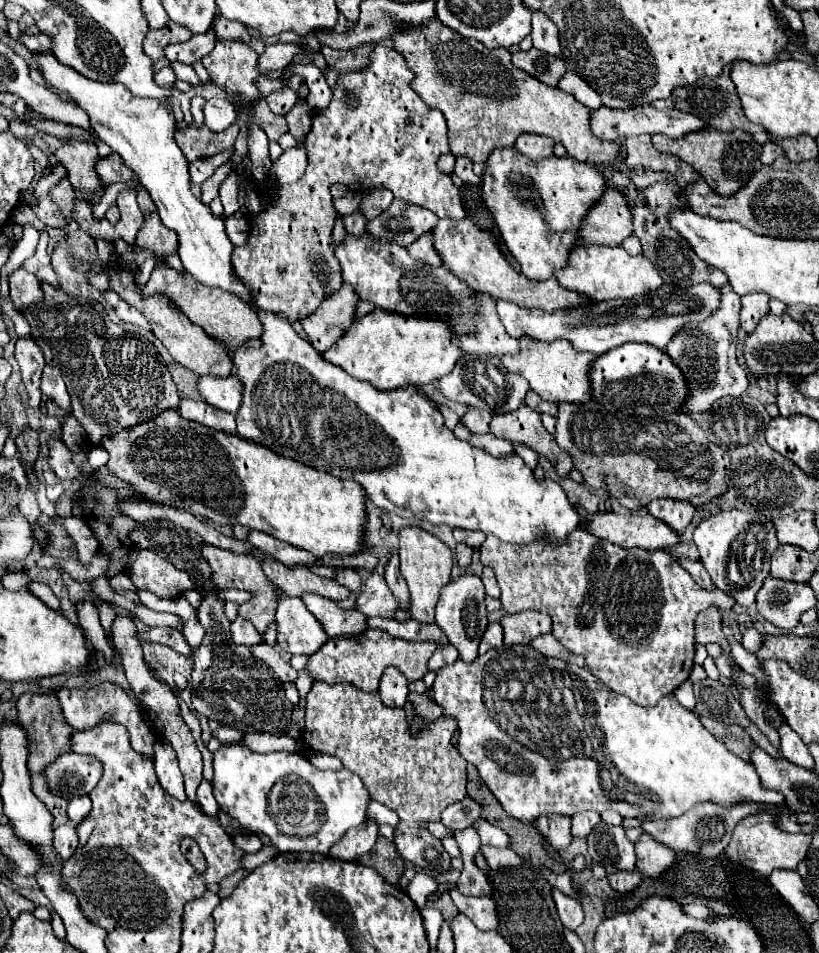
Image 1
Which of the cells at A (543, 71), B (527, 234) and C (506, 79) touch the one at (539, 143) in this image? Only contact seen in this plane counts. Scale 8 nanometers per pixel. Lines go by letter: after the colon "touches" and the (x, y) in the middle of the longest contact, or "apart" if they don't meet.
A: apart
B: touches (529, 156)
C: touches (536, 133)

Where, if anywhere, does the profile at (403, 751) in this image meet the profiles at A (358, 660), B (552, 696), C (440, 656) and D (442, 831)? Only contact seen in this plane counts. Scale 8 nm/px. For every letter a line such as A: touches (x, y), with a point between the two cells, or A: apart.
A: touches (347, 682)
B: touches (455, 736)
C: apart
D: touches (429, 830)

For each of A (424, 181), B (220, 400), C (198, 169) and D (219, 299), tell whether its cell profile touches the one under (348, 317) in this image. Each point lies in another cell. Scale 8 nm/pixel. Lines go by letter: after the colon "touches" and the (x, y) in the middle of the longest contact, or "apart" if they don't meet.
A: touches (322, 302)
B: apart
C: apart
D: apart

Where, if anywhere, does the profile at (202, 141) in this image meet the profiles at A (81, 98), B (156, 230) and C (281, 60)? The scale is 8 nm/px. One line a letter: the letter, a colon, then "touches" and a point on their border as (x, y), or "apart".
A: touches (179, 147)
B: apart
C: apart

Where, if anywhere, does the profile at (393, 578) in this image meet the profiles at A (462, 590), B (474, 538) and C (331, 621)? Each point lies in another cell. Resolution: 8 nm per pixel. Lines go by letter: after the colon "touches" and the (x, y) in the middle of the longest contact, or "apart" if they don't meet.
A: apart
B: apart
C: apart

